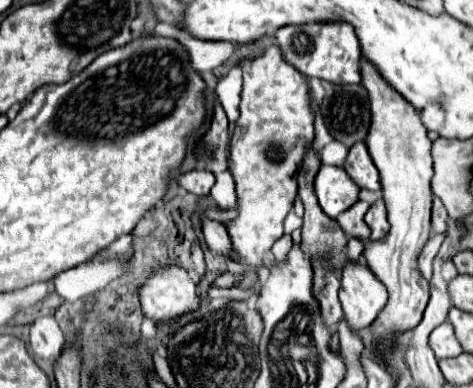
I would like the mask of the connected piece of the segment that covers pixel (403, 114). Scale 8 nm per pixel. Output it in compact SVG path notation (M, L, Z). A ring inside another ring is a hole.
M362 58L362 86L368 90L368 102L370 102L370 130L366 138L366 146L370 150L370 156L380 172L380 184L382 184L382 198L386 202L388 210L388 222L390 232L382 240L374 240L366 246L366 262L370 270L376 274L376 278L388 288L388 304L374 320L370 334L384 336L394 334L398 330L414 328L424 314L424 308L428 304L428 282L422 280L422 276L416 270L416 256L424 248L428 234L430 234L430 208L432 208L432 192L430 192L430 180L432 180L432 156L430 146L432 140L426 136L426 126L420 122L418 110L404 100L404 96L388 82L384 82L382 74Z

